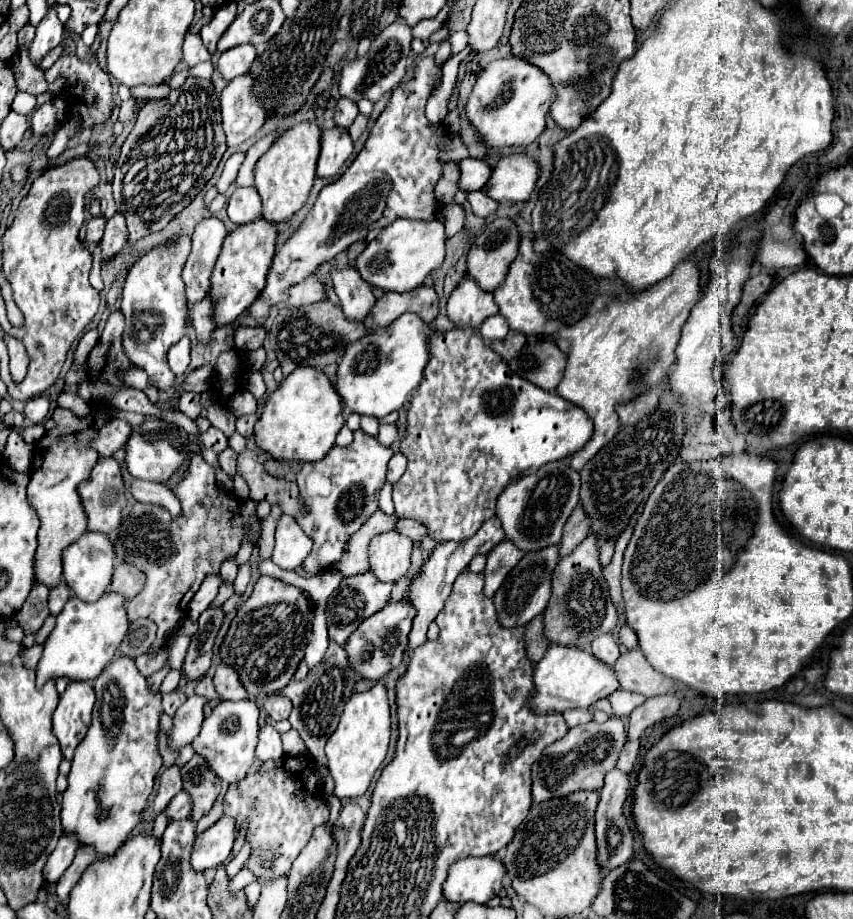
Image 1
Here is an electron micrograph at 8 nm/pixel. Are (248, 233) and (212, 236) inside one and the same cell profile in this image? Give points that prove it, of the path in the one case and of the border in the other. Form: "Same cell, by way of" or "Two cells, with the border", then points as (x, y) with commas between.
Two cells, with the border (209, 294), (209, 290), (211, 289), (211, 276), (213, 275), (215, 264), (218, 262), (219, 254), (221, 253), (223, 247), (223, 242), (230, 233)

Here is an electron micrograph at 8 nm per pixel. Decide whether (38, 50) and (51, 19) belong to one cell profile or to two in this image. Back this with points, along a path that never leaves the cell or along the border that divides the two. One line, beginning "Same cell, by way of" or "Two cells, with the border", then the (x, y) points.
Same cell, by way of (45, 35)

